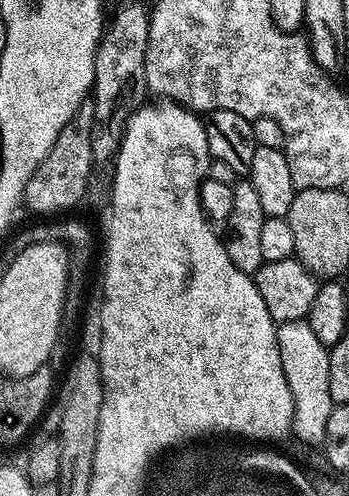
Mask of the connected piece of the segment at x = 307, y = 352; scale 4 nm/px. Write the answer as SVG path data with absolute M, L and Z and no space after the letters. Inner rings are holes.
M306 319L278 322L275 334L281 355L281 371L285 371L285 383L293 395L295 420L291 422L291 433L307 445L322 446L327 439L327 424L333 408L329 391L331 355L328 346L317 340L317 335L313 335L313 327L309 327Z

